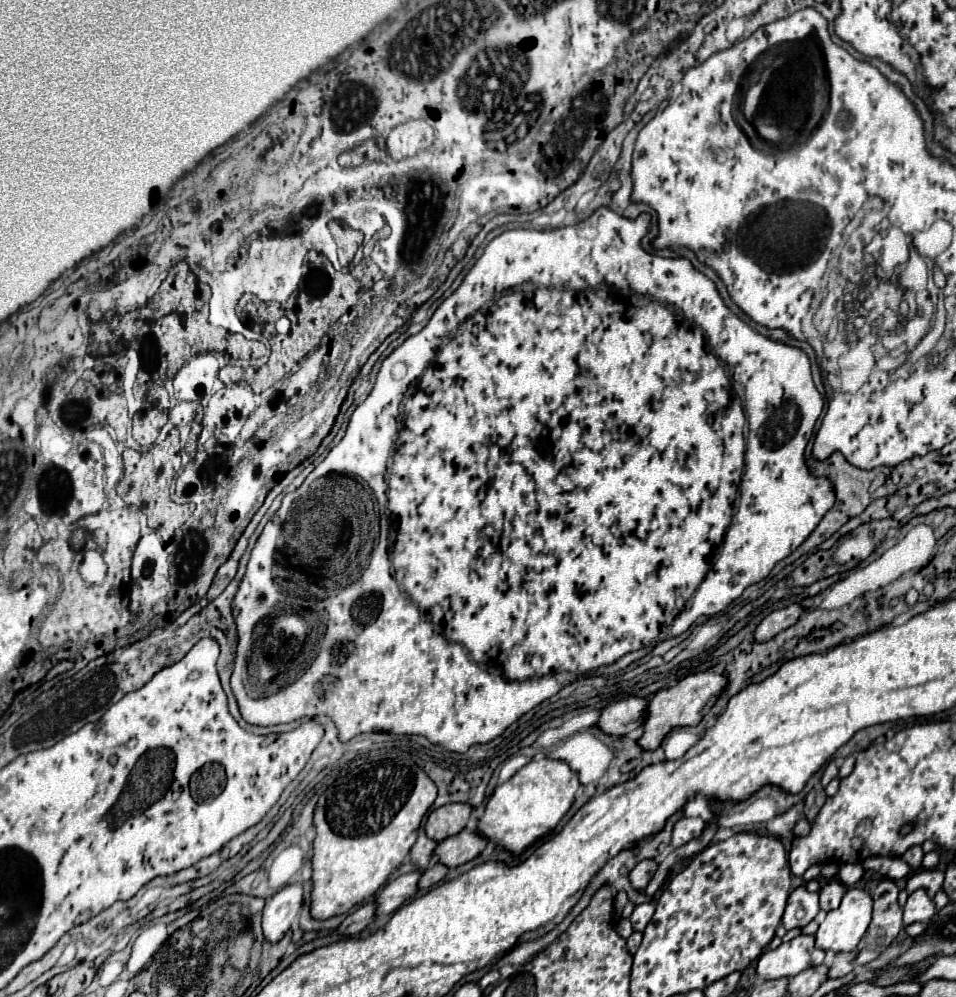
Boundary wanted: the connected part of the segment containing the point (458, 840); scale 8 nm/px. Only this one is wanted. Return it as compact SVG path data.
M464 830L464 832L440 842L436 846L436 854L440 856L442 864L446 864L448 868L456 868L456 866L466 864L472 858L476 858L486 848L486 844L488 844L488 840L480 832Z

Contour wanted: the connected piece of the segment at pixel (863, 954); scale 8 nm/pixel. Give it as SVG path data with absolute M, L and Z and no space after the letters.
M882 880L874 894L872 894L872 900L874 900L874 912L872 912L872 922L862 938L862 942L856 946L856 950L852 950L850 954L838 954L834 958L834 964L830 968L830 978L840 978L840 976L846 976L848 972L854 970L854 966L863 966L869 962L872 962L874 958L878 958L890 944L892 940L898 936L898 932L902 930L902 910L898 906L898 888L892 880Z

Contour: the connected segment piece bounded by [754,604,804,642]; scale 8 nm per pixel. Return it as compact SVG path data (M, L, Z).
M790 604L790 606L782 608L782 610L774 610L754 630L754 642L766 642L766 640L774 638L778 632L782 632L788 626L792 626L794 622L798 622L802 612L804 610L802 610L800 604Z

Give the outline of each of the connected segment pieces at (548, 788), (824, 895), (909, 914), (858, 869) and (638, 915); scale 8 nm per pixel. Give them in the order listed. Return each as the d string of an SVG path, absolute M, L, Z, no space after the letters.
M548 756L534 758L508 782L494 790L486 804L486 812L480 818L478 830L488 838L498 840L498 844L502 844L508 852L522 854L536 840L558 826L558 822L570 810L578 786L578 774L566 762L552 760Z
M838 880L826 882L826 884L822 886L822 890L820 890L820 908L822 908L824 912L830 912L830 910L838 908L844 892L846 892L846 886L840 884Z
M916 890L908 896L908 902L904 906L904 926L910 926L914 922L930 922L934 914L936 906L928 898L926 890Z
M841 864L839 867L839 880L847 887L853 887L864 875L865 870L860 864Z
M640 904L640 906L636 906L632 916L630 916L632 928L638 930L638 932L644 932L648 922L652 920L652 914L654 914L654 904Z

